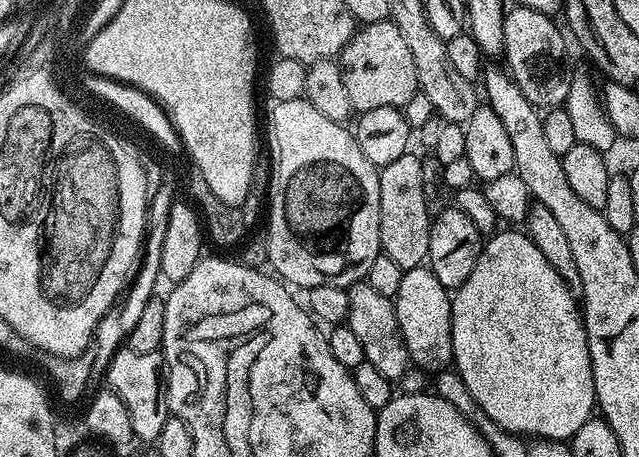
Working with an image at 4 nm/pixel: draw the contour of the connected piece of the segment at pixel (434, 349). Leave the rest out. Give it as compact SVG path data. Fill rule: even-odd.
M423 265L403 271L400 289L393 301L396 321L410 354L411 364L415 368L423 367L429 373L447 370L454 362L451 292L444 285L440 285L440 281L436 281L436 273L432 273L429 266Z

